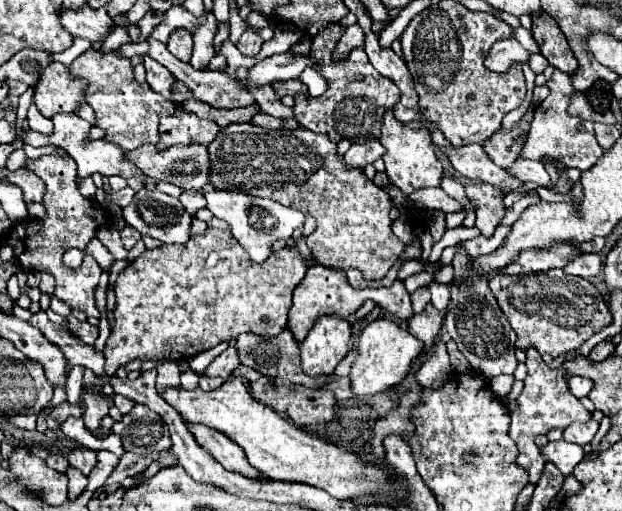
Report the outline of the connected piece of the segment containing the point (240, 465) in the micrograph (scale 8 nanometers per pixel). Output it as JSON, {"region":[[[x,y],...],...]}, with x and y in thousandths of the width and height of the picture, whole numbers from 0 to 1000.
{"region":[[[307,832],[307,847],[314,863],[326,871],[326,879],[333,879],[365,922],[378,922],[394,933],[420,933],[420,926],[400,910],[391,879],[359,847],[330,832]]]}

